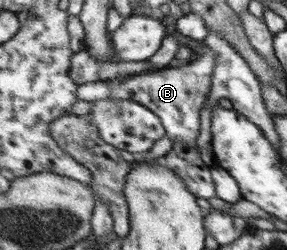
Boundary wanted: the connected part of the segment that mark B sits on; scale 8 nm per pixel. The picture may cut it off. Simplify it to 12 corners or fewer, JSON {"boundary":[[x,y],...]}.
{"boundary":[[218,64],[186,66],[83,83],[79,99],[138,101],[174,143],[195,144]]}

